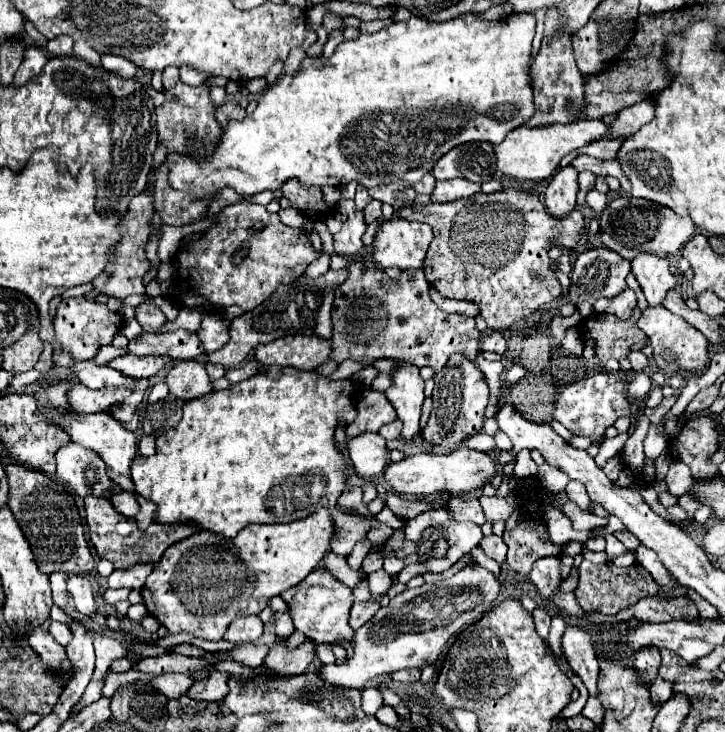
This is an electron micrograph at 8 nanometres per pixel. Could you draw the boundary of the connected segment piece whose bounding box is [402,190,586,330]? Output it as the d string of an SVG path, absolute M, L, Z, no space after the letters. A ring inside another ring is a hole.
M508 190L494 194L480 192L472 198L444 204L430 202L426 206L402 208L402 218L426 222L434 228L434 240L424 260L430 286L446 298L478 304L480 316L488 322L490 330L502 330L516 320L528 318L562 294L556 272L550 268L548 250L552 242L558 242L566 250L576 250L586 232L584 214L580 210L564 218L554 218L546 212L544 202L536 194ZM532 274L542 276L542 280L534 280Z

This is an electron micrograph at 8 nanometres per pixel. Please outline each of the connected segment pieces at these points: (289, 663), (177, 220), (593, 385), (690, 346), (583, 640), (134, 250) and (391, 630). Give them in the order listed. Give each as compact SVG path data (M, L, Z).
M276 638L264 660L264 666L268 666L272 672L278 672L282 676L286 674L296 676L308 670L314 656L316 656L316 642L312 640L304 640L302 644L290 648L286 646L286 638Z
M166 162L156 170L156 192L154 192L154 208L162 216L164 224L168 226L184 226L188 222L204 218L208 210L210 198L204 198L204 202L194 202L186 194L180 194L178 190L172 190L168 186L168 168Z
M600 372L566 386L560 392L554 410L554 418L560 424L564 424L574 436L586 436L594 442L602 442L606 428L612 426L620 416L628 414L630 414L630 402L626 394L626 382L618 378L614 372Z
M664 306L646 308L638 320L638 328L648 336L650 346L654 348L654 360L658 368L666 374L674 372L696 372L700 374L708 366L708 340L694 326L688 326L682 318L676 318Z
M568 626L562 636L562 648L566 660L570 662L572 670L582 678L584 686L588 688L590 696L598 696L598 658L592 646L590 636L574 626Z
M140 192L136 198L132 198L132 202L128 206L128 214L120 222L122 242L116 246L116 262L108 264L104 274L100 274L96 278L96 282L92 282L94 290L104 292L104 294L114 296L114 298L120 298L120 300L124 300L130 294L144 294L146 292L146 288L142 284L142 276L150 270L150 262L146 258L146 244L148 244L152 214L154 214L152 196L148 196L146 192Z
M466 566L458 574L434 584L406 588L402 594L394 596L386 608L380 608L374 618L370 618L354 632L354 656L348 658L348 662L342 666L322 666L322 678L336 686L362 690L374 676L436 664L452 636L456 636L462 628L478 622L498 606L498 594L498 578L482 566Z

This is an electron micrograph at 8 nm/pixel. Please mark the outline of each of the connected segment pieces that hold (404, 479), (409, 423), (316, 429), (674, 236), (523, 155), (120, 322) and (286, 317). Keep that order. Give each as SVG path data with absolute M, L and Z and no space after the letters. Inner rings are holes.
M460 446L450 454L416 454L400 462L390 462L384 468L382 478L388 484L388 490L394 494L428 496L448 492L452 496L458 496L482 488L484 482L494 474L496 474L496 462L492 460L492 456Z
M400 362L392 376L392 384L384 392L390 404L396 408L398 418L402 420L402 438L414 440L420 432L420 410L424 402L424 380L420 376L420 368L410 362Z
M272 368L266 374L258 374L250 380L244 380L240 384L234 384L230 390L216 390L204 398L198 400L190 400L184 404L184 416L182 420L168 430L166 434L156 438L156 454L150 458L144 456L136 456L132 462L132 482L136 486L136 492L148 500L152 500L158 508L154 514L154 522L160 524L192 524L198 526L198 530L210 530L212 534L220 534L224 538L232 538L236 536L244 526L248 524L288 524L294 520L302 520L308 514L328 506L332 510L332 516L336 520L336 536L332 540L332 552L336 552L338 556L348 556L354 548L354 544L362 538L366 538L368 530L370 530L370 522L364 516L348 516L344 512L340 512L336 508L336 500L338 496L344 492L346 488L346 460L342 454L338 454L336 446L334 446L334 428L338 424L338 418L344 420L344 424L348 424L350 420L354 420L356 416L356 390L352 386L352 382L348 380L338 380L338 382L330 382L324 376L318 376L316 372L302 372L296 368Z
M614 198L600 214L600 242L626 260L634 260L640 252L676 254L694 236L694 230L696 226L688 216L682 218L664 206L640 198Z
M580 120L572 124L552 124L552 126L538 126L528 128L520 126L512 130L502 144L494 146L496 154L496 166L502 174L518 178L518 180L546 180L552 178L554 170L560 166L560 158L570 154L572 150L578 150L586 146L588 142L594 142L596 138L602 138L608 132L608 126L602 120Z
M88 298L62 300L54 318L56 340L78 360L92 360L102 346L110 346L114 336L124 326L124 318L118 312L110 312L106 304L98 304Z
M330 268L326 274L318 278L300 276L290 284L280 284L276 292L270 298L266 298L264 304L232 320L230 342L212 354L206 354L208 362L222 364L224 368L234 368L242 364L258 344L268 344L276 338L284 338L290 334L314 334L318 338L328 338L328 334L332 334L330 310L332 310L332 302L336 296L336 288L342 286L346 278L348 278L346 268L342 270Z

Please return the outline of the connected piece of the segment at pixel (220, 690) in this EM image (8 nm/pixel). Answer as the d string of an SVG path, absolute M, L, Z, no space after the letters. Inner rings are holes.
M212 672L202 680L194 680L188 690L188 696L198 702L220 702L224 698L224 692L228 692L226 680L228 680L228 674Z

